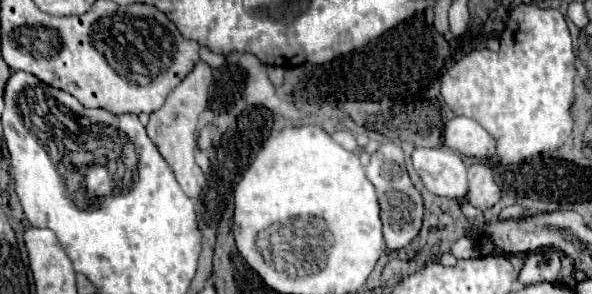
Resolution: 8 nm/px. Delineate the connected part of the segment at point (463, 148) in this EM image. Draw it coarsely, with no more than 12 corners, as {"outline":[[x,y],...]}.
{"outline":[[468,117],[444,125],[442,147],[464,157],[494,155],[494,139]]}

